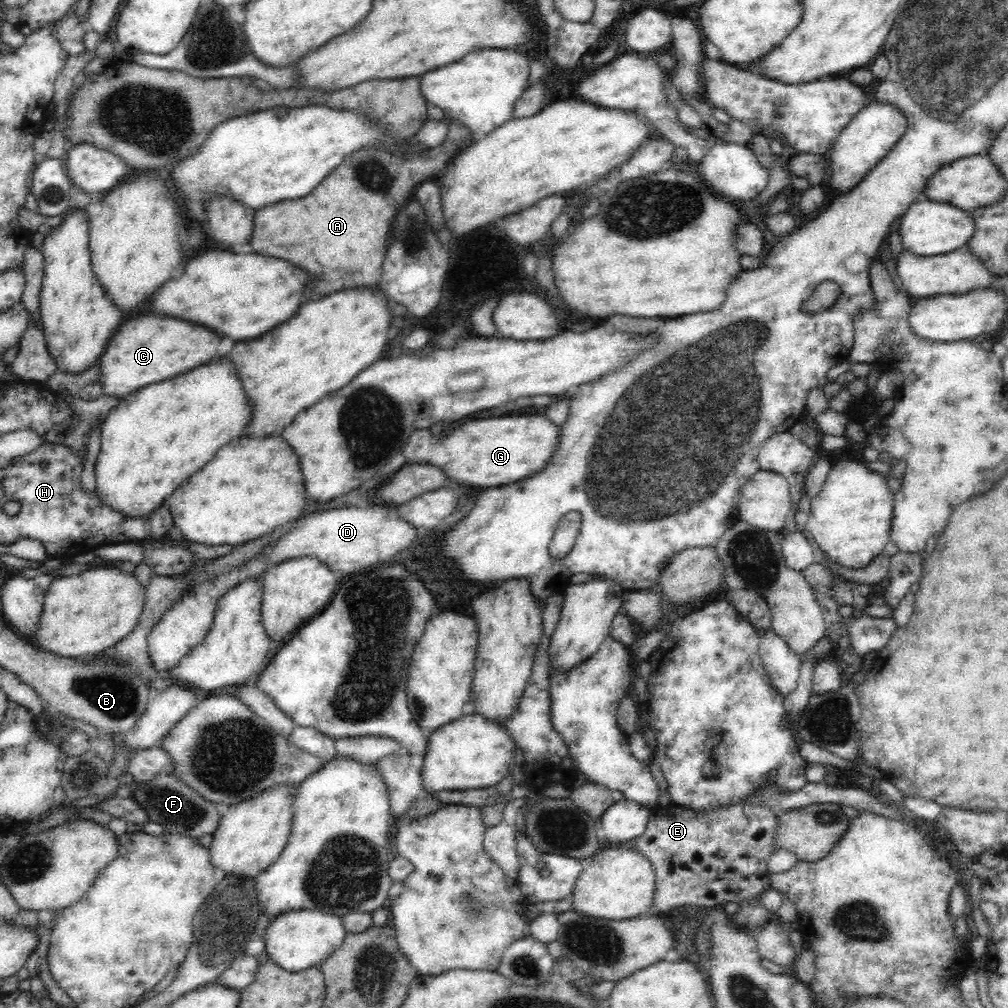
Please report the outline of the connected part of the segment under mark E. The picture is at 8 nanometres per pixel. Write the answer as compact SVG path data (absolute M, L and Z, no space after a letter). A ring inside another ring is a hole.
M750 802L696 812L675 804L651 808L646 828L633 841L654 869L651 911L666 912L685 904L721 908L724 902L738 903L771 888L768 858L776 849L776 825L777 815L770 808Z

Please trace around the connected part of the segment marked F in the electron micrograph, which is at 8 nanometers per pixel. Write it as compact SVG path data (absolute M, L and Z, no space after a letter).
M162 772L145 783L135 779L127 783L133 788L130 797L146 812L148 820L160 824L169 833L199 838L204 834L213 834L221 821L222 814L216 809L216 803L205 800L199 792L171 774Z

